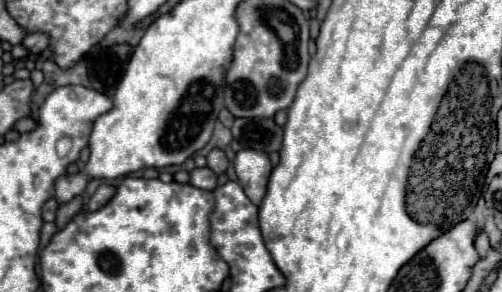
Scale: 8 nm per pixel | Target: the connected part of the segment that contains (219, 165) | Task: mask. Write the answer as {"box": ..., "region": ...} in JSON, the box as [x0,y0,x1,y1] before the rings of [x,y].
{"box":[206,148,228,174],"region":[[[214,148],[206,158],[208,158],[208,168],[210,168],[210,170],[214,170],[216,174],[226,172],[226,168],[228,168],[228,158],[226,158],[224,150]]]}

